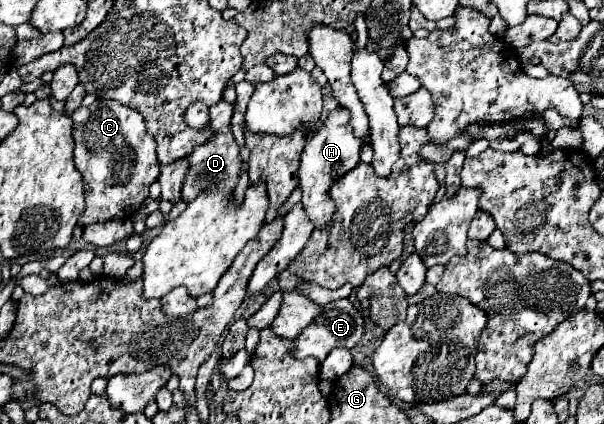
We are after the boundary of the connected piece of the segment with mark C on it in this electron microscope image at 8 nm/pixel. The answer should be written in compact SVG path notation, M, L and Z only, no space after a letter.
M97 100L91 106L81 106L73 114L73 138L75 138L75 166L85 182L85 212L79 218L79 226L91 226L95 222L107 222L113 218L133 218L149 196L149 186L157 180L159 162L155 156L155 140L147 134L141 114L115 100Z

